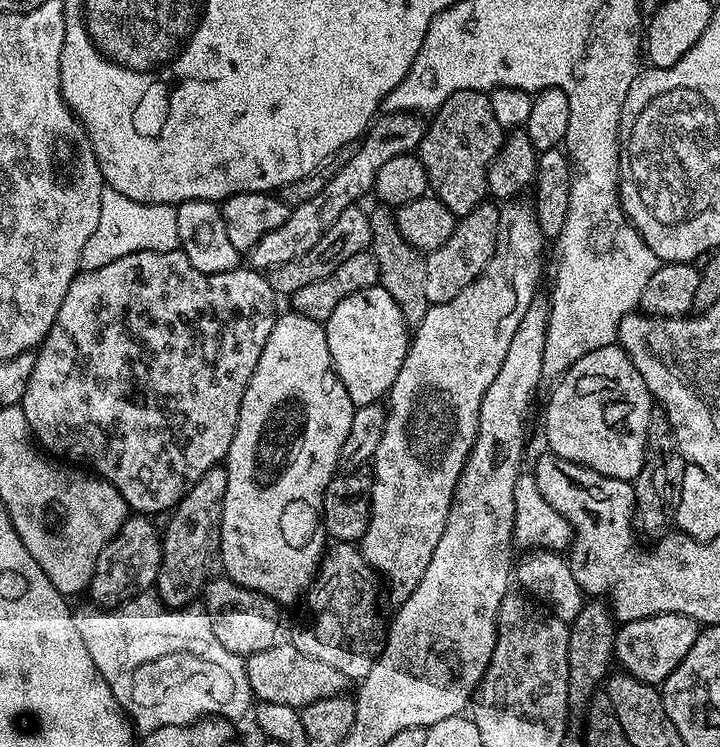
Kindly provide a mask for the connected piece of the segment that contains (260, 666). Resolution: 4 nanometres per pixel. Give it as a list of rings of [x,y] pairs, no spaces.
[[[277,642],[266,650],[258,650],[244,660],[244,669],[257,701],[279,702],[281,706],[301,710],[310,702],[347,693],[350,687],[346,674],[334,670],[334,666],[326,666],[326,662],[318,662],[318,658],[310,658],[310,654],[302,654],[291,642]]]

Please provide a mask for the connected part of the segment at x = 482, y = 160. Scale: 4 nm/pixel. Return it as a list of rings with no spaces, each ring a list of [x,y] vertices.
[[[462,90],[446,98],[431,120],[418,155],[426,170],[429,189],[459,218],[485,203],[489,195],[488,168],[500,153],[506,129],[494,118],[491,95],[474,90]]]

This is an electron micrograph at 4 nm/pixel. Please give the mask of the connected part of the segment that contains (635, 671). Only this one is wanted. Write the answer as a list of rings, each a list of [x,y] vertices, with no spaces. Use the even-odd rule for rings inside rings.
[[[673,612],[620,624],[616,633],[615,663],[635,680],[663,685],[664,679],[680,665],[682,658],[690,654],[690,646],[694,646],[700,629],[701,625],[692,616]]]

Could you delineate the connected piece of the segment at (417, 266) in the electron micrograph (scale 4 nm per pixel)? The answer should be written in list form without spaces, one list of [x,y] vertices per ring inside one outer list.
[[[376,206],[376,209],[371,209],[368,212],[368,221],[370,222],[370,238],[372,239],[370,251],[372,257],[378,262],[379,287],[384,288],[386,294],[390,294],[390,298],[394,298],[394,302],[398,302],[398,310],[402,310],[402,318],[408,325],[415,326],[420,324],[422,318],[426,318],[426,310],[430,307],[426,298],[425,253],[419,252],[417,248],[410,246],[410,242],[406,242],[406,238],[402,238],[402,230],[398,230],[396,218],[391,207]]]

